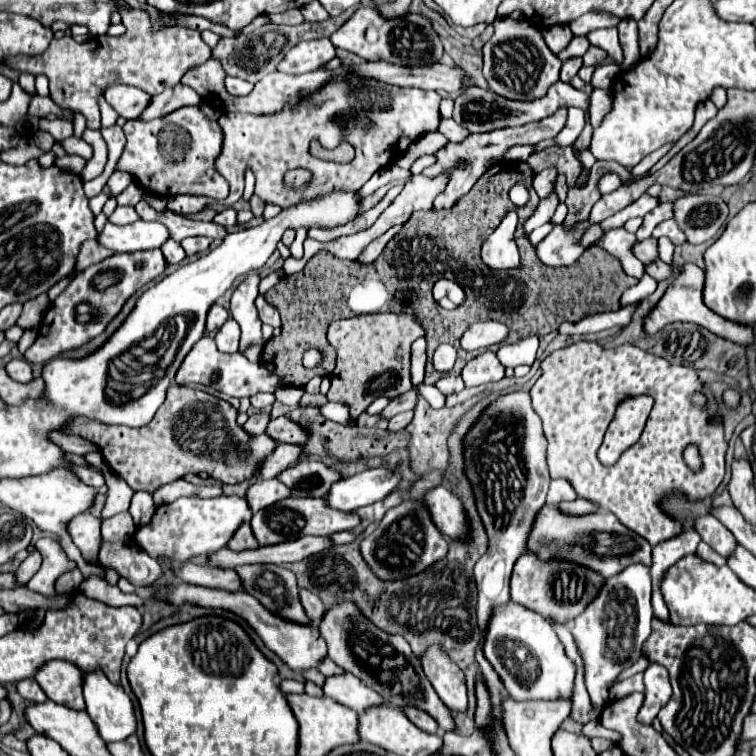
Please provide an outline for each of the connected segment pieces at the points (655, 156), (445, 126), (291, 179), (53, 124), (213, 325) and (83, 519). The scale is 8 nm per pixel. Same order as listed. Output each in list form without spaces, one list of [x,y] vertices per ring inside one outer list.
[[[667,144],[667,146],[659,148],[659,150],[655,150],[653,154],[649,154],[649,156],[647,156],[643,162],[639,162],[639,164],[633,168],[633,174],[637,176],[637,174],[647,172],[647,170],[649,170],[649,168],[651,168],[651,166],[653,166],[653,164],[655,164],[655,162],[657,162],[657,160],[659,160],[659,158],[665,154],[665,152],[669,152],[669,148],[671,148],[671,146],[673,146],[673,144]]]
[[[443,118],[443,120],[441,120],[441,126],[439,126],[439,132],[441,132],[445,138],[449,138],[449,140],[453,140],[453,138],[463,140],[465,136],[469,136],[469,132],[467,132],[461,124],[457,124],[453,118]]]
[[[287,170],[287,174],[283,176],[283,184],[289,188],[289,190],[297,190],[297,188],[307,188],[309,186],[309,180],[311,180],[311,172],[309,170]]]
[[[41,118],[39,120],[39,130],[49,132],[55,140],[65,140],[65,138],[73,136],[73,124],[69,120],[63,120],[63,118],[55,118],[55,120]]]
[[[219,304],[211,306],[211,310],[207,314],[207,332],[215,332],[217,328],[221,328],[227,318],[229,318],[229,312],[223,306],[219,306]]]
[[[81,514],[73,522],[69,522],[69,532],[75,542],[75,546],[81,550],[81,556],[85,562],[99,558],[99,549],[102,540],[101,522],[103,518],[97,518],[93,514]]]

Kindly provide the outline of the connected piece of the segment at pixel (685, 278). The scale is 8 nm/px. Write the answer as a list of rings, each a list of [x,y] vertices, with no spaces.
[[[685,264],[681,274],[673,280],[673,284],[667,288],[667,292],[663,294],[663,298],[659,300],[659,304],[655,306],[655,310],[647,316],[645,320],[645,330],[649,334],[657,334],[659,330],[663,330],[663,326],[671,324],[671,322],[691,322],[699,324],[707,330],[711,330],[713,334],[719,334],[721,338],[727,338],[735,344],[741,346],[751,346],[755,340],[755,330],[753,326],[739,326],[739,322],[727,322],[723,320],[719,314],[715,314],[713,310],[709,310],[703,302],[703,270],[695,264]]]

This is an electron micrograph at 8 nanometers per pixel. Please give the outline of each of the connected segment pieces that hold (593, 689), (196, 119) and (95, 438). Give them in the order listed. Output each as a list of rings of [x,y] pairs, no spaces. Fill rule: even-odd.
[[[633,564],[621,574],[609,578],[601,594],[587,606],[587,610],[579,618],[575,618],[571,634],[585,664],[585,688],[591,696],[593,706],[605,706],[609,686],[619,680],[625,668],[633,666],[639,660],[641,648],[651,634],[651,620],[651,576],[647,566],[641,564]]]
[[[183,106],[151,122],[127,120],[123,130],[127,144],[117,162],[117,170],[133,174],[143,190],[167,198],[175,194],[201,194],[215,200],[227,198],[229,184],[213,168],[213,162],[221,152],[223,134],[219,124],[209,122],[197,106]]]
[[[171,384],[167,400],[147,426],[105,426],[87,418],[75,418],[69,424],[71,434],[79,434],[99,446],[101,456],[111,470],[121,476],[133,490],[153,492],[161,484],[173,482],[189,472],[209,472],[225,484],[235,484],[251,478],[257,462],[275,448],[275,440],[267,434],[249,438],[241,426],[235,424],[237,410],[205,390]]]

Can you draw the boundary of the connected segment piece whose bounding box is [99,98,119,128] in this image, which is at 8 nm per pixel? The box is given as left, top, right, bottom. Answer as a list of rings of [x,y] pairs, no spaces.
[[[101,98],[101,102],[99,102],[99,106],[101,106],[101,127],[102,128],[109,128],[117,122],[117,112]]]

